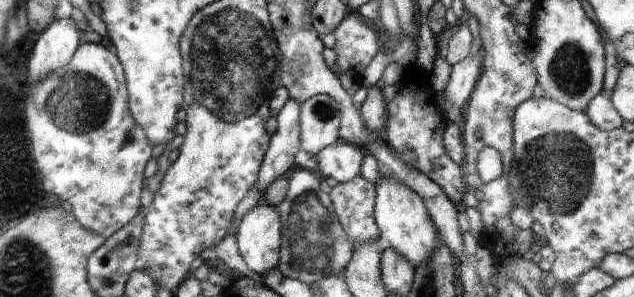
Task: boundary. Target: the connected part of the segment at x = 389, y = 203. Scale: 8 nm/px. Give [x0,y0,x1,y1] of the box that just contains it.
[376,178,441,267]

